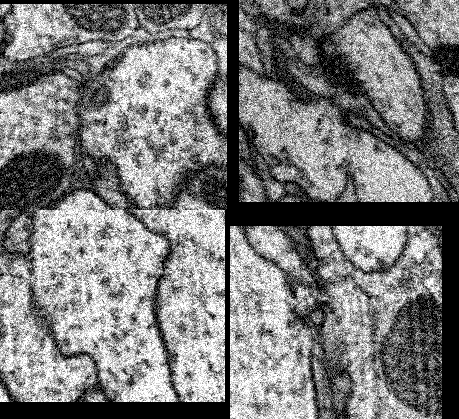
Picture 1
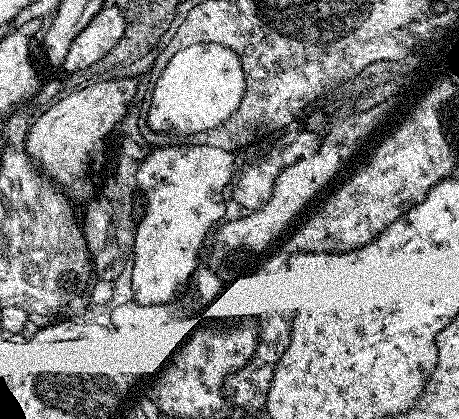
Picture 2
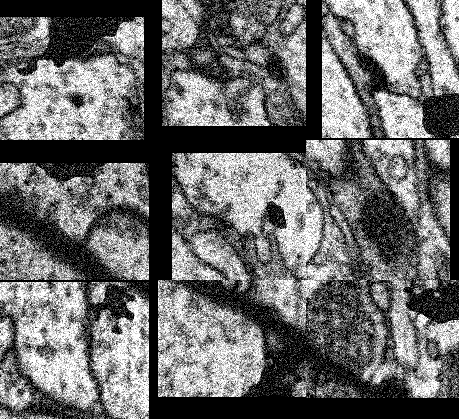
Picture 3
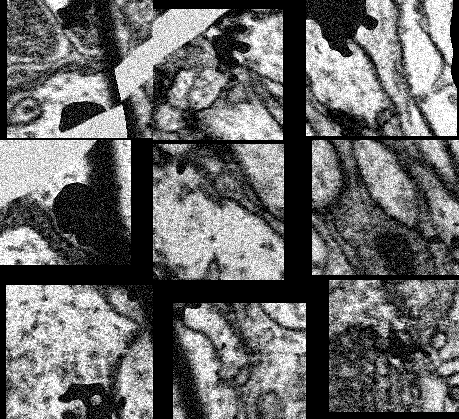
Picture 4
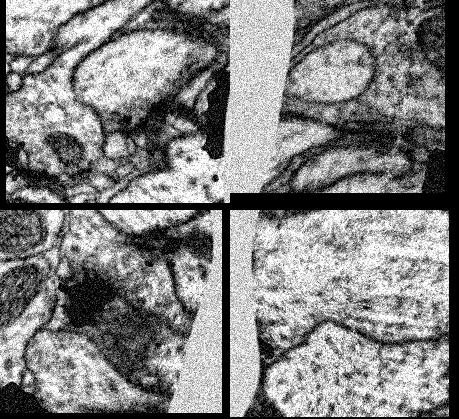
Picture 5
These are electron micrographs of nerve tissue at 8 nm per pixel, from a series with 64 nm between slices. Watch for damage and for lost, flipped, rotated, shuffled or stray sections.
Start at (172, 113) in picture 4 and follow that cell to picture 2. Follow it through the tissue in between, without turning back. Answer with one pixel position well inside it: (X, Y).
(97, 225)

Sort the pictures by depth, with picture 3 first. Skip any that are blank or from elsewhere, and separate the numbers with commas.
3, 4, 1, 2, 5

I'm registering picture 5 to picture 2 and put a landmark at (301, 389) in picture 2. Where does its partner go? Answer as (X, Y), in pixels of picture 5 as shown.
(303, 375)

